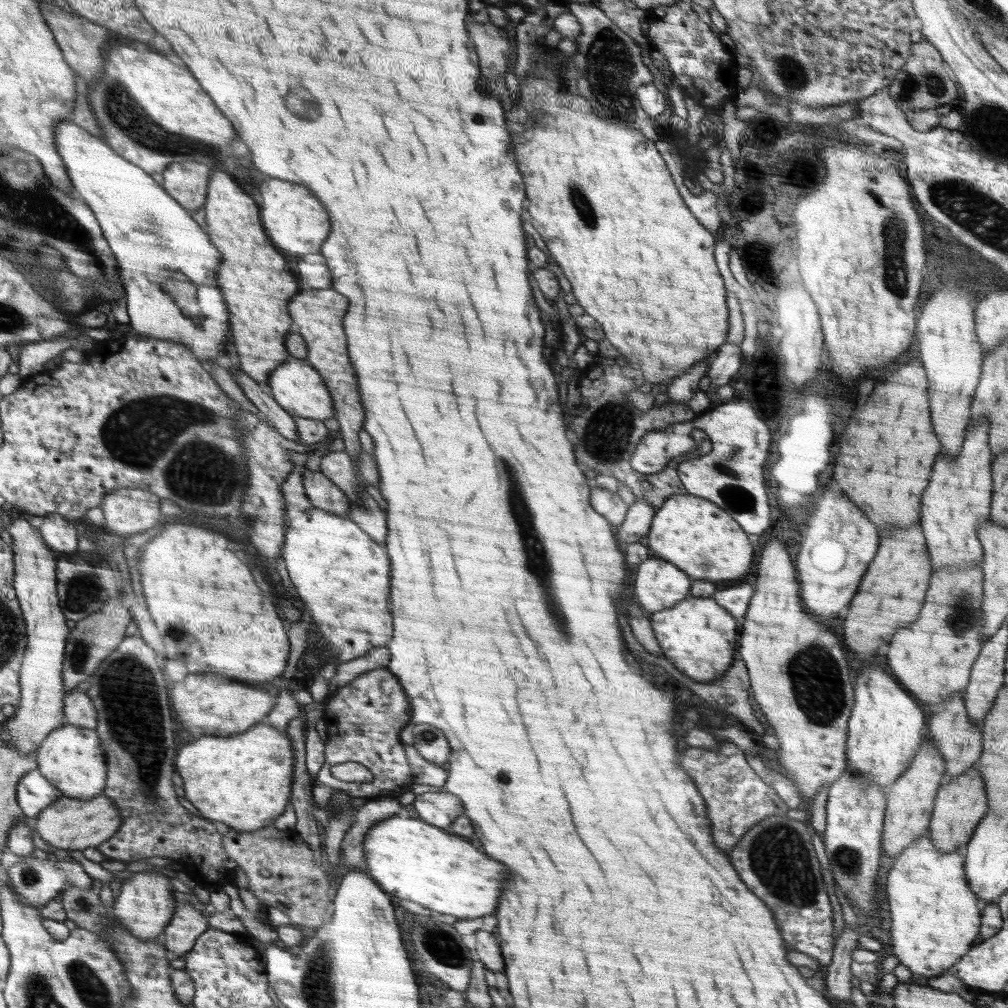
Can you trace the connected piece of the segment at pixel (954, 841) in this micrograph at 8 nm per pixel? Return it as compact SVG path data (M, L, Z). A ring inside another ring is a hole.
M976 765L971 766L956 780L941 785L935 798L929 824L929 837L934 848L937 848L939 853L953 852L953 850L959 849L963 851L970 842L978 823L987 814L987 802L985 784Z

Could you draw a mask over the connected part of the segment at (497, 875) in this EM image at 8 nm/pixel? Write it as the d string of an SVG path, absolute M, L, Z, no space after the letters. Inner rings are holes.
M395 814L377 822L370 829L364 839L363 849L363 869L370 872L377 884L396 898L412 900L434 912L451 914L456 919L484 918L496 912L502 880L506 878L506 866L488 858L484 852L460 836L454 836L454 833L444 832L437 825L428 824L418 816Z

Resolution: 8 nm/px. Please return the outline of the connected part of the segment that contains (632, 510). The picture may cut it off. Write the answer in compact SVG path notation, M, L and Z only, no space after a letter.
M637 500L629 506L625 519L615 526L615 537L624 548L632 542L644 541L650 530L656 510L645 500Z

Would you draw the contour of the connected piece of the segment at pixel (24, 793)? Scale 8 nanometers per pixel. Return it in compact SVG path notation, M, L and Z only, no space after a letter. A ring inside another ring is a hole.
M36 768L22 777L17 786L17 803L22 812L36 818L44 808L56 802L63 794L50 784Z

